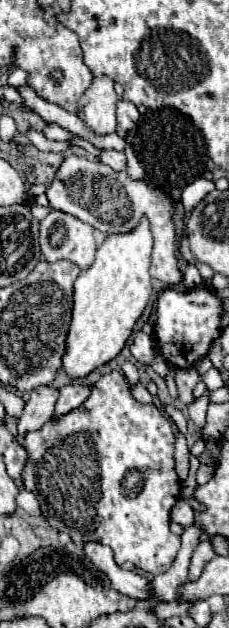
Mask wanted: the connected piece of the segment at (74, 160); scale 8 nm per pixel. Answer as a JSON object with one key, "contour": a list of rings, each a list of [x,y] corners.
{"contour":[[[66,156],[66,160],[56,170],[56,176],[46,192],[50,206],[54,210],[74,214],[78,220],[90,224],[104,234],[126,234],[138,228],[142,216],[148,218],[154,236],[152,250],[152,278],[166,284],[178,284],[182,274],[176,260],[176,230],[174,230],[174,204],[170,192],[154,186],[148,178],[132,180],[126,172],[116,172],[110,166],[88,160],[84,156]]]}

